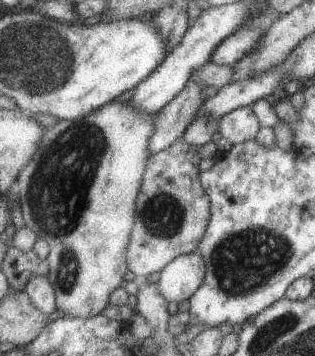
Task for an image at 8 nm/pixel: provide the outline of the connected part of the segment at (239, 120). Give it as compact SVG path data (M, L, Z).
M251 105L231 110L218 122L222 137L233 145L255 139L260 127L262 126Z

